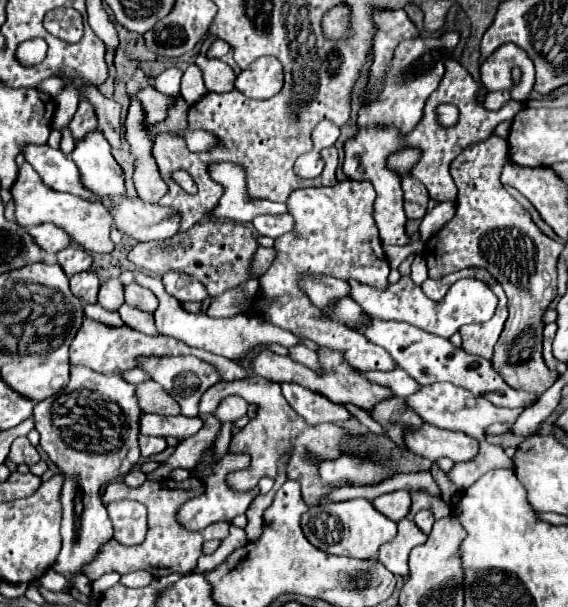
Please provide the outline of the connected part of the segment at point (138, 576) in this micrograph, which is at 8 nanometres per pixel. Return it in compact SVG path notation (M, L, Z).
M136 571L130 575L122 575L122 579L120 579L120 583L126 587L144 587L150 581L152 581L152 575L148 571Z

